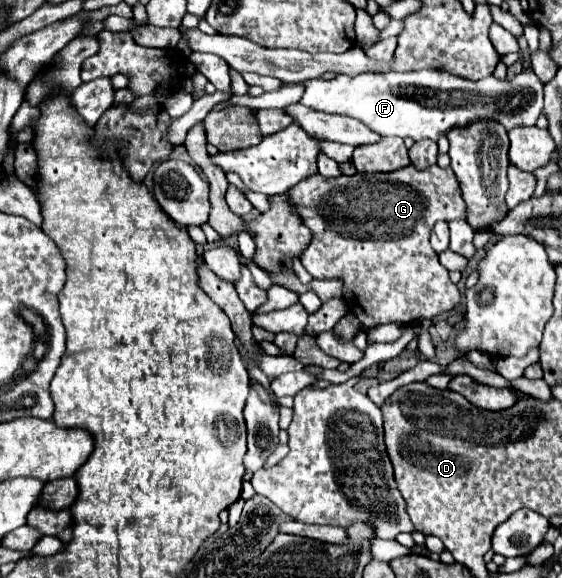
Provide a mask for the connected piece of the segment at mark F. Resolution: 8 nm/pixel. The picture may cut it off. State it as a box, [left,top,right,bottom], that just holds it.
[300,70,544,140]

